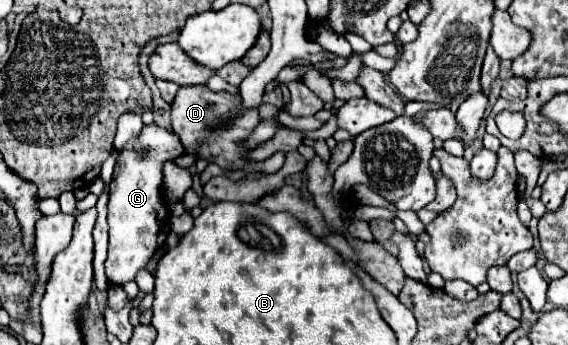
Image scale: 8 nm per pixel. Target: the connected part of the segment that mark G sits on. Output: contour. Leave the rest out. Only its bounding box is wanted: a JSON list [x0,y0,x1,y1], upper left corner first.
[105,123,183,284]

